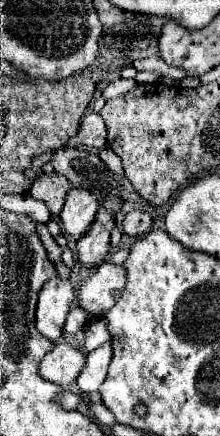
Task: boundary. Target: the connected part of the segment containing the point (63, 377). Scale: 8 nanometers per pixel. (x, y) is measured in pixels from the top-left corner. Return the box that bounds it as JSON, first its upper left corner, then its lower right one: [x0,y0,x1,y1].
[39,343,85,387]

